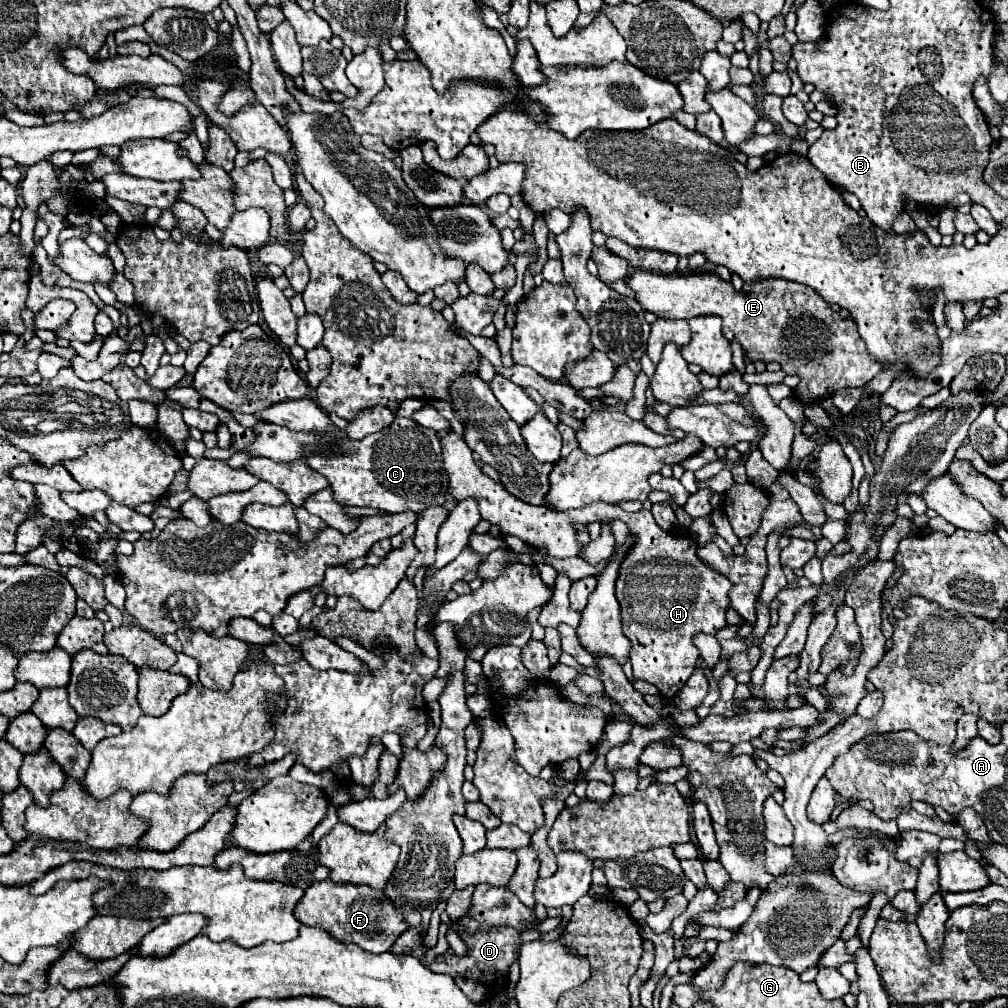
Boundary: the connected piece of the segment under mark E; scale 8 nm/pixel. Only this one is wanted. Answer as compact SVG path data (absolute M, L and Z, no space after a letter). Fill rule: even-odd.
M642 269L630 273L626 277L626 285L636 293L636 301L642 305L644 311L650 311L662 319L692 319L698 315L718 315L722 319L722 335L728 341L738 341L748 359L764 363L778 361L784 373L798 375L802 379L794 391L800 393L800 403L804 405L812 405L820 399L826 399L834 391L844 387L862 387L882 371L882 363L870 359L854 319L834 313L830 305L806 285L798 285L786 279L762 279L754 283L744 283L744 287L736 291L732 283L722 281L716 273L674 271L664 275Z

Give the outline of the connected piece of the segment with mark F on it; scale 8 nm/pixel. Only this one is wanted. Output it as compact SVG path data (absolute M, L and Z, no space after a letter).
M330 879L310 885L294 909L294 915L304 925L322 925L338 941L354 943L376 955L388 951L394 945L394 939L398 939L398 935L408 929L404 915L398 913L384 891L372 889L368 885L334 883Z

